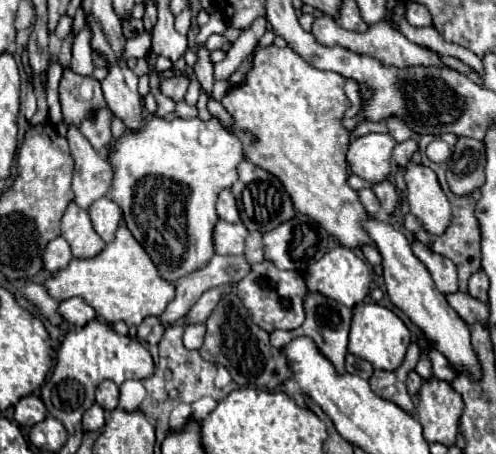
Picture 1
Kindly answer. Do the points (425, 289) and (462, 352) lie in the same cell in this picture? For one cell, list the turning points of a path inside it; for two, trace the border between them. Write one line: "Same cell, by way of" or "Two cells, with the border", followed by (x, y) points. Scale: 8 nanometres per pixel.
Same cell, by way of (443, 316)

